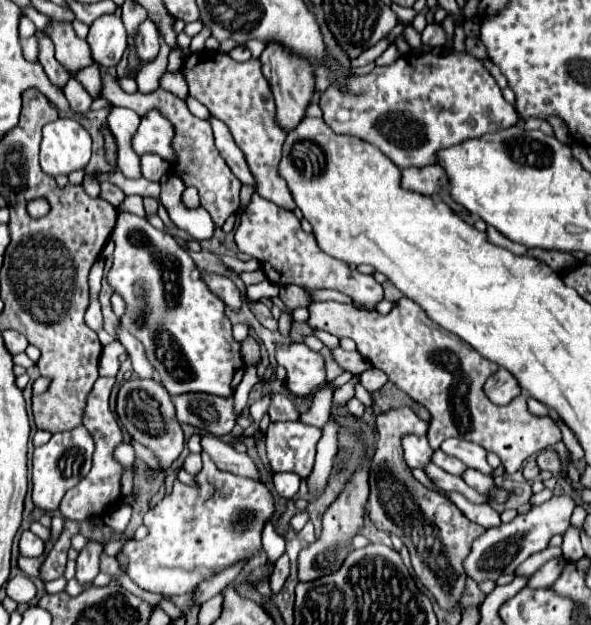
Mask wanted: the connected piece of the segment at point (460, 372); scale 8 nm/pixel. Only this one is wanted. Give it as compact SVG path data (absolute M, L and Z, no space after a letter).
M408 297L398 299L388 315L358 311L352 305L336 301L312 303L308 313L310 317L306 323L310 327L328 331L336 337L354 339L358 353L368 359L372 367L384 371L398 389L408 393L432 413L428 441L434 449L438 449L448 437L476 441L486 451L492 451L502 459L506 473L514 473L528 457L562 439L560 427L550 417L530 413L528 397L526 399L524 394L504 407L488 401L482 385L486 377L496 371L496 365L488 363L488 359L484 359L478 351L472 351L472 347L468 347L468 343L460 337L432 323L432 319L428 319L428 315L424 315L424 311Z

